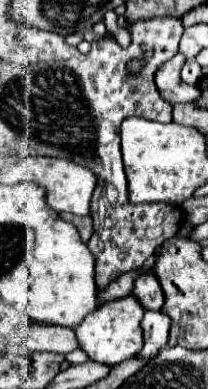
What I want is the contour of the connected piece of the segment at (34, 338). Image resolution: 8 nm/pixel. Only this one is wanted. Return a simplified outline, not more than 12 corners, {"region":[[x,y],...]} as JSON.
{"region":[[67,326],[27,328],[29,350],[69,354],[79,348]]}

